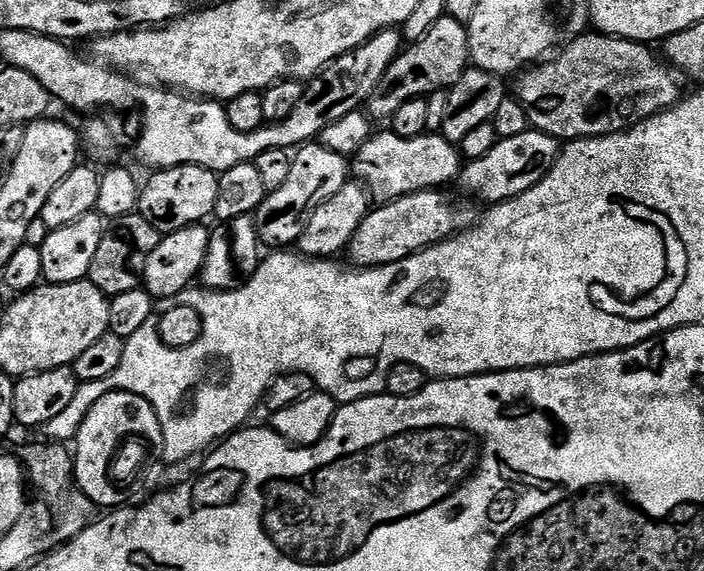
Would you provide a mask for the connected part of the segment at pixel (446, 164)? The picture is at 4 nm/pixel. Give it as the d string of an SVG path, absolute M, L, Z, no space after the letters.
M391 130L377 131L350 160L351 175L377 205L389 204L406 194L443 189L443 184L459 177L461 167L459 147L444 136L399 136Z

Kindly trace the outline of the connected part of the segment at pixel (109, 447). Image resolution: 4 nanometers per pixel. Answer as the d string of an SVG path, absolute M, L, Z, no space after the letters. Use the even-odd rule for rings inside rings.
M110 391L94 402L72 441L73 483L94 505L104 508L102 510L115 510L129 503L124 493L127 491L117 488L109 474L113 457L127 439L142 439L153 449L161 449L161 422L148 399L130 391Z

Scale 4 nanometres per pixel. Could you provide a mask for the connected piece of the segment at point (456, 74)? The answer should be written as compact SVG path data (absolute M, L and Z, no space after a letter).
M445 14L438 22L434 22L434 26L421 40L409 43L386 70L382 82L378 82L367 102L366 111L369 117L376 122L391 121L392 116L398 114L399 108L406 106L406 102L427 98L433 92L451 88L468 71L471 58L465 21Z

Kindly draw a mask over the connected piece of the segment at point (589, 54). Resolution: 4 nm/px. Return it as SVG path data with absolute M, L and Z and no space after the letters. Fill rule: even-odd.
M579 36L548 58L553 60L545 59L540 62L545 64L537 63L519 73L517 80L520 81L516 84L514 98L527 110L529 125L535 131L550 134L561 142L624 132L672 107L681 99L681 81L674 75L673 69L657 53L656 57L652 50L649 45L637 44L635 40L619 40L617 36Z

